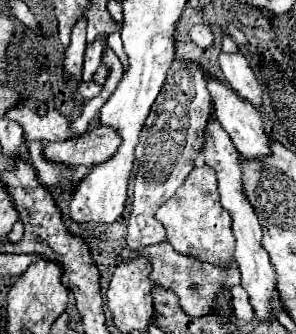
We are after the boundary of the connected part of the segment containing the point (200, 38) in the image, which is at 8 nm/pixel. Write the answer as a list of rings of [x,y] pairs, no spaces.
[[[198,24],[198,26],[190,28],[188,36],[190,36],[192,42],[194,42],[196,46],[200,46],[200,48],[208,48],[208,46],[214,44],[214,34],[212,34],[210,26],[206,26],[206,24]]]

